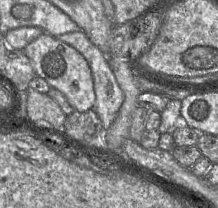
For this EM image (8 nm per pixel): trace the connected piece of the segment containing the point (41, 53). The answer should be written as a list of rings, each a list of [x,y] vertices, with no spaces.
[[[48,33],[29,43],[23,52],[31,61],[36,75],[45,79],[51,88],[62,92],[75,111],[93,109],[96,98],[93,77],[88,62],[80,52]]]

